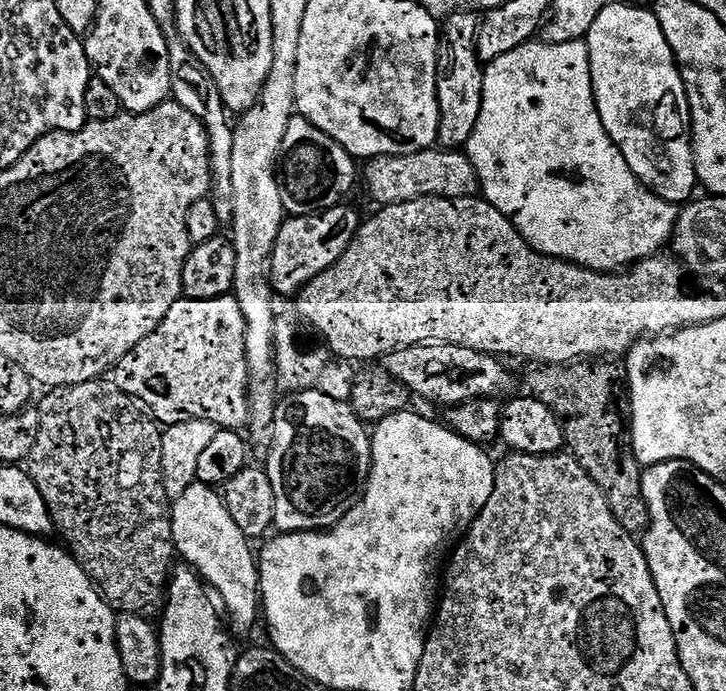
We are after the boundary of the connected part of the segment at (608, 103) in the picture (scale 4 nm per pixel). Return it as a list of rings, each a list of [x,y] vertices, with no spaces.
[[[610,2],[594,26],[590,26],[586,37],[590,54],[590,74],[592,89],[596,99],[596,109],[606,126],[606,134],[618,146],[622,158],[632,160],[630,170],[636,168],[634,175],[649,188],[654,195],[666,202],[684,206],[693,199],[692,191],[698,188],[692,153],[692,120],[687,90],[676,63],[670,43],[668,43],[655,11],[635,8],[632,4]]]

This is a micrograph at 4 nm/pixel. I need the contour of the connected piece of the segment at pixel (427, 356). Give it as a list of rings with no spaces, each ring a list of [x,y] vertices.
[[[416,344],[391,352],[384,358],[384,368],[415,397],[422,397],[443,406],[498,398],[514,386],[513,374],[499,357],[453,344]]]

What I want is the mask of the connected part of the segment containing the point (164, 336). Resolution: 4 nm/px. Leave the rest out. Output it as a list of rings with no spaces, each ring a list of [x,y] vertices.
[[[227,294],[208,301],[182,298],[174,302],[160,325],[111,368],[110,379],[118,390],[143,405],[161,426],[205,420],[217,429],[243,429],[249,423],[246,322],[236,297]]]

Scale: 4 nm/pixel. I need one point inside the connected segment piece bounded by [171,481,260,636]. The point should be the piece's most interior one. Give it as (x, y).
(205, 534)

